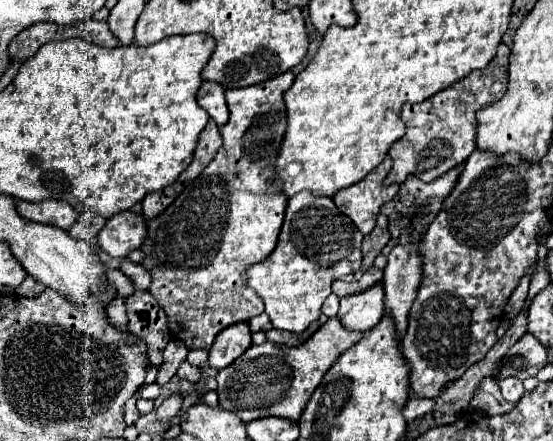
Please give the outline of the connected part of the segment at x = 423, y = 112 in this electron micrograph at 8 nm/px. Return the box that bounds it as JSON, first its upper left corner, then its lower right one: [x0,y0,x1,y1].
[386,43,510,183]

